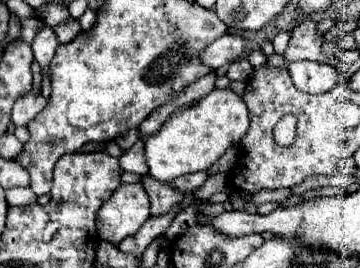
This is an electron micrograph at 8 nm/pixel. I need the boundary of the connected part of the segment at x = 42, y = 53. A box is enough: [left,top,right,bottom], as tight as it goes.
[32,28,60,78]

